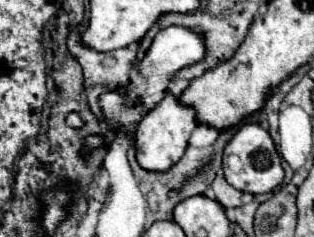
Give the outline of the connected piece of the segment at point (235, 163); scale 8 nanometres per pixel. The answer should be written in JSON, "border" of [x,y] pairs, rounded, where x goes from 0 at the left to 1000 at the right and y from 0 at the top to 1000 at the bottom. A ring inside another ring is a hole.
{"border":[[[787,519],[774,527],[748,578],[729,595],[729,612],[717,620],[710,646],[710,722],[717,722],[717,755],[761,806],[774,814],[857,814],[876,789],[889,789],[901,772],[901,705],[895,705],[895,662],[882,646],[882,620],[857,570],[857,553],[844,553],[831,527],[818,519]]]}

